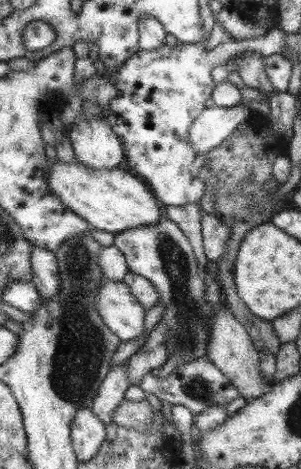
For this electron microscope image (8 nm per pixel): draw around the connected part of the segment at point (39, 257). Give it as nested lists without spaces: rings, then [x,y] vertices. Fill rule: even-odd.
[[[32,247],[33,279],[30,283],[35,287],[41,300],[54,299],[61,288],[57,258],[49,249]]]

